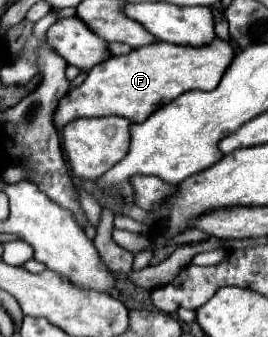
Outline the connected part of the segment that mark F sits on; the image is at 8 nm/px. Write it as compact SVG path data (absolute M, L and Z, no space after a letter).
M214 40L208 48L178 48L174 44L158 42L132 50L126 56L110 56L106 62L94 66L86 80L70 88L60 100L54 114L54 126L60 130L74 118L90 116L122 116L130 122L144 122L156 108L178 98L186 90L212 90L218 86L222 72L230 66L236 50L232 42Z

